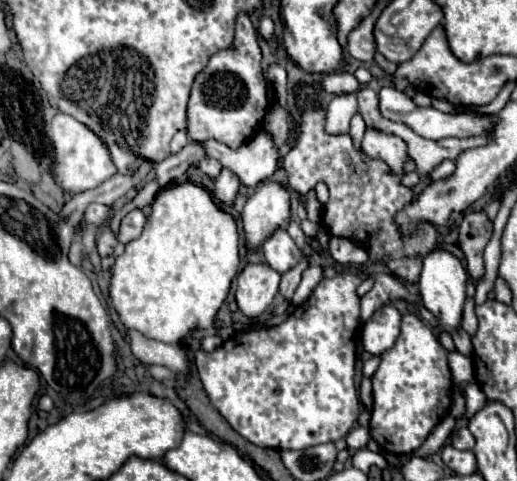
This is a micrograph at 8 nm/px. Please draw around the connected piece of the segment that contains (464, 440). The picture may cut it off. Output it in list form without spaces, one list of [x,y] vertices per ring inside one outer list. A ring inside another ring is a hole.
[[[460,428],[450,436],[450,444],[458,450],[472,450],[474,448],[474,436],[468,428]]]

